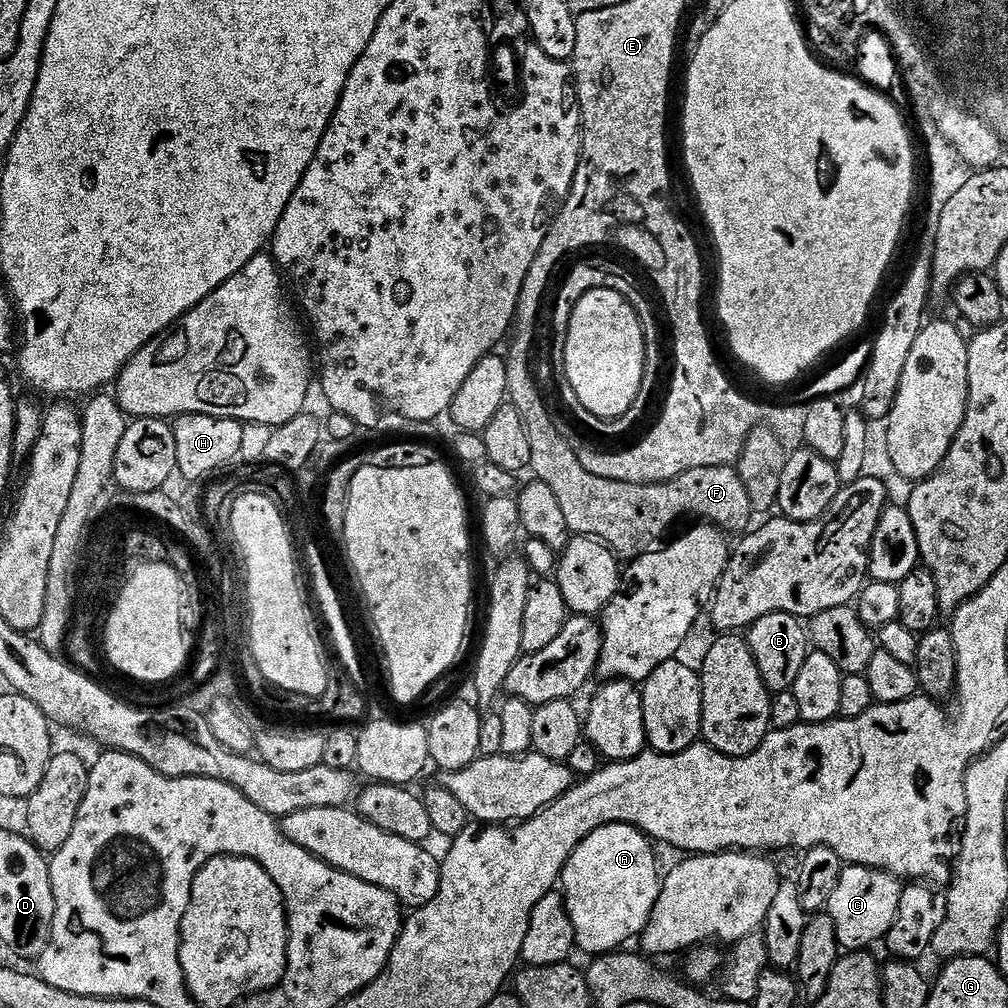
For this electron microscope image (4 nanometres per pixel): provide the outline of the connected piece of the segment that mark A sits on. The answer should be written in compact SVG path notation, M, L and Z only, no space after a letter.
M611 824L594 830L574 850L574 854L566 862L562 877L564 900L568 903L574 926L579 951L591 954L607 954L623 949L627 940L635 941L648 925L650 914L660 898L662 871L656 861L653 841L645 836L639 828L629 824Z

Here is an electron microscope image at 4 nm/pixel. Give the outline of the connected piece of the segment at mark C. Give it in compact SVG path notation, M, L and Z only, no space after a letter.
M861 864L847 865L826 909L827 915L834 918L841 949L868 948L876 943L879 945L895 924L901 891L901 877L891 872L881 868L867 868Z

